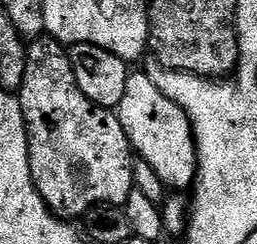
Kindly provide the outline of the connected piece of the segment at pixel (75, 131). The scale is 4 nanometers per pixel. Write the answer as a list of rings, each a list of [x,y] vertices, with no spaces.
[[[42,36],[28,43],[29,59],[27,60],[27,72],[25,79],[19,91],[21,99],[21,107],[23,108],[23,116],[25,117],[25,127],[29,133],[29,163],[31,164],[31,176],[35,188],[39,192],[39,196],[47,204],[47,208],[52,214],[57,215],[62,220],[84,219],[85,215],[95,206],[115,206],[124,207],[127,196],[131,196],[134,190],[132,170],[135,159],[134,151],[129,145],[129,138],[123,132],[123,124],[118,120],[116,113],[111,110],[105,110],[102,106],[96,106],[91,100],[87,100],[87,96],[83,96],[83,92],[79,92],[79,88],[75,84],[75,72],[71,72],[71,60],[69,59],[66,47],[58,42],[55,38]]]

